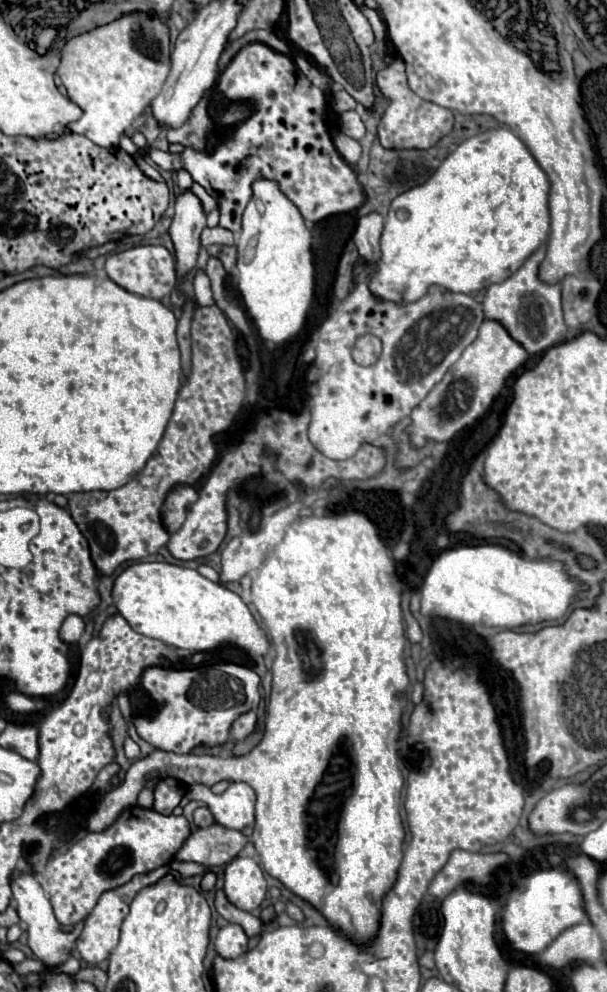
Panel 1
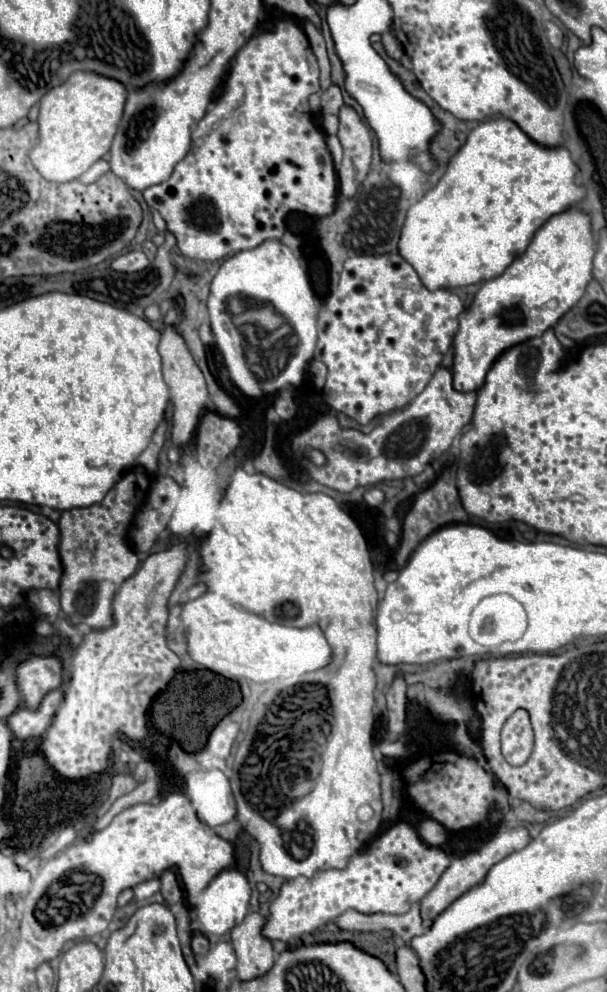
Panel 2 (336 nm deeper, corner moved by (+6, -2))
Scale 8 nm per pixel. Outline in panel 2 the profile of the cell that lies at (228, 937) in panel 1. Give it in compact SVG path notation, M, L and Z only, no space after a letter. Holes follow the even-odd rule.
M218 942L212 950L204 956L204 964L210 974L220 974L232 970L236 966L236 954L230 942Z

